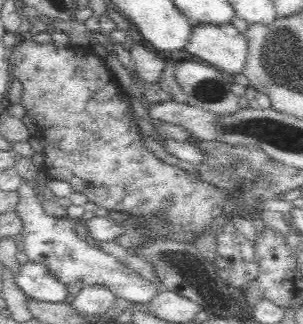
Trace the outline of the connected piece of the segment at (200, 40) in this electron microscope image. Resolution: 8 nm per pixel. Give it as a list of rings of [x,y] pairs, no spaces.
[[[233,24],[194,25],[184,52],[212,64],[220,73],[234,76],[238,72],[240,75],[248,59],[248,38]]]

